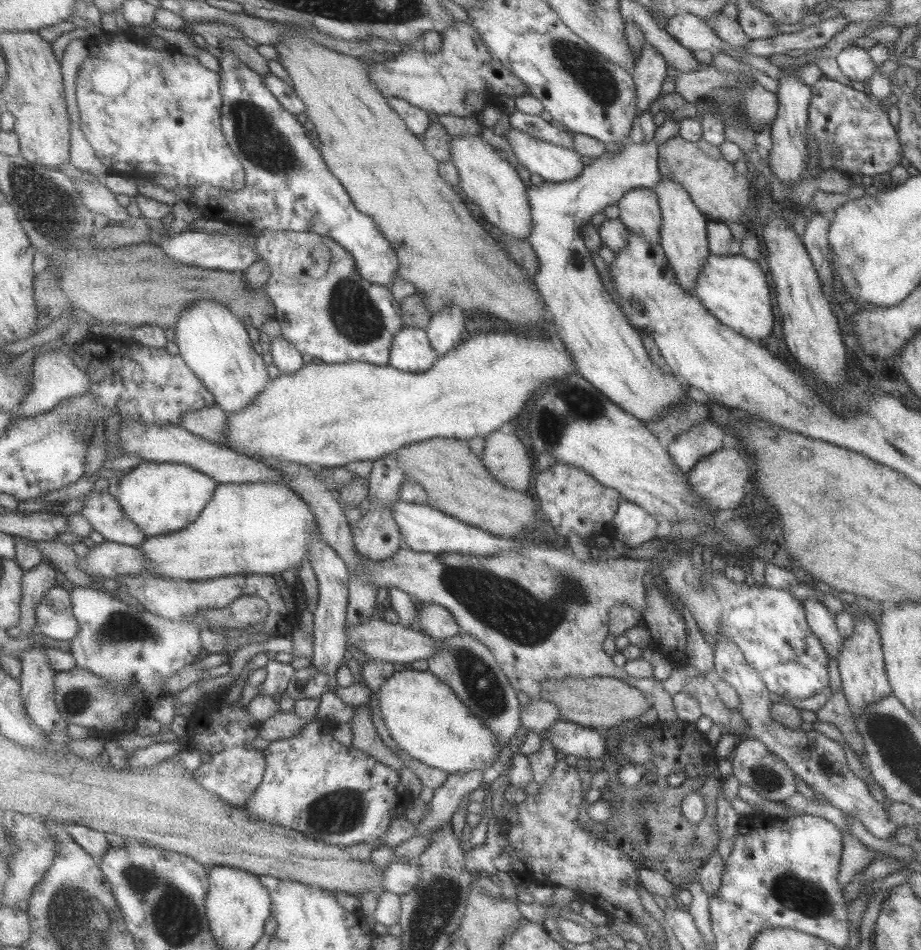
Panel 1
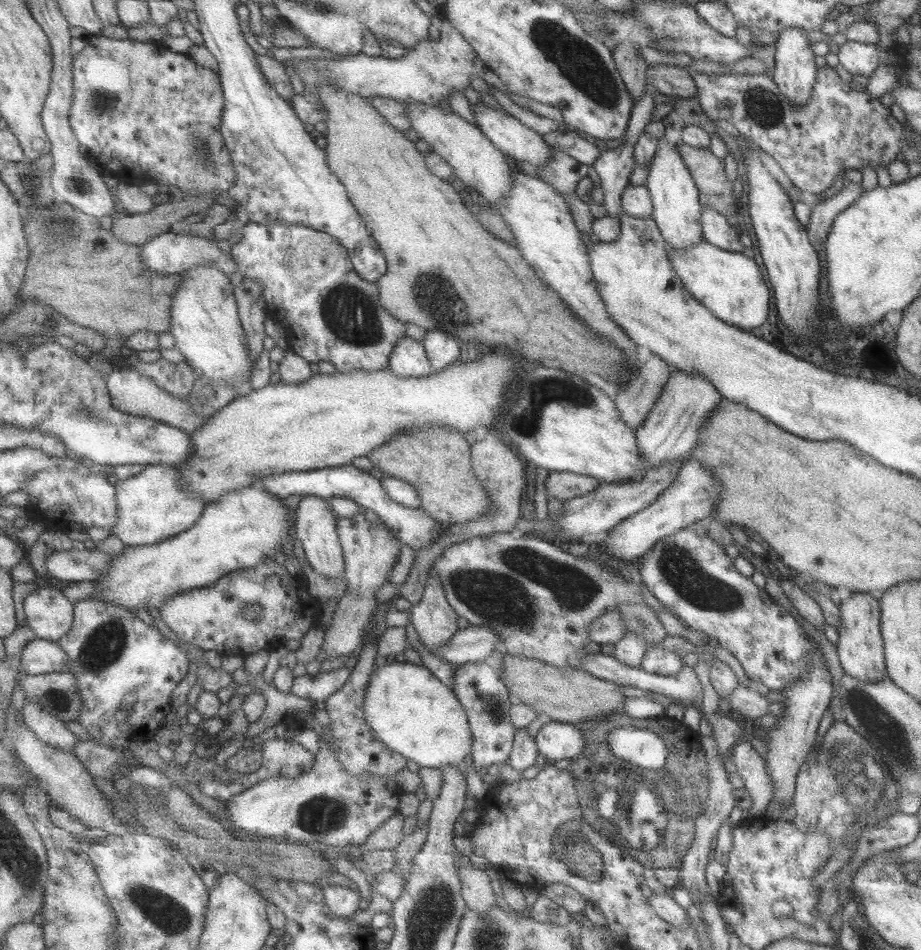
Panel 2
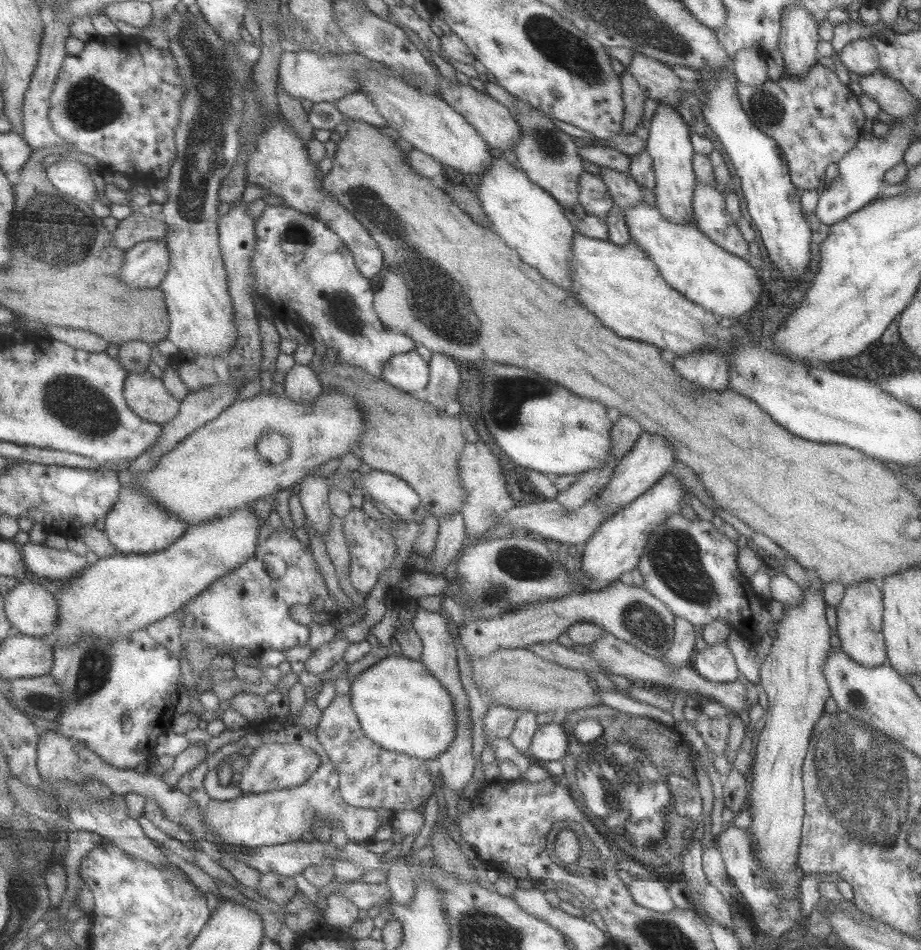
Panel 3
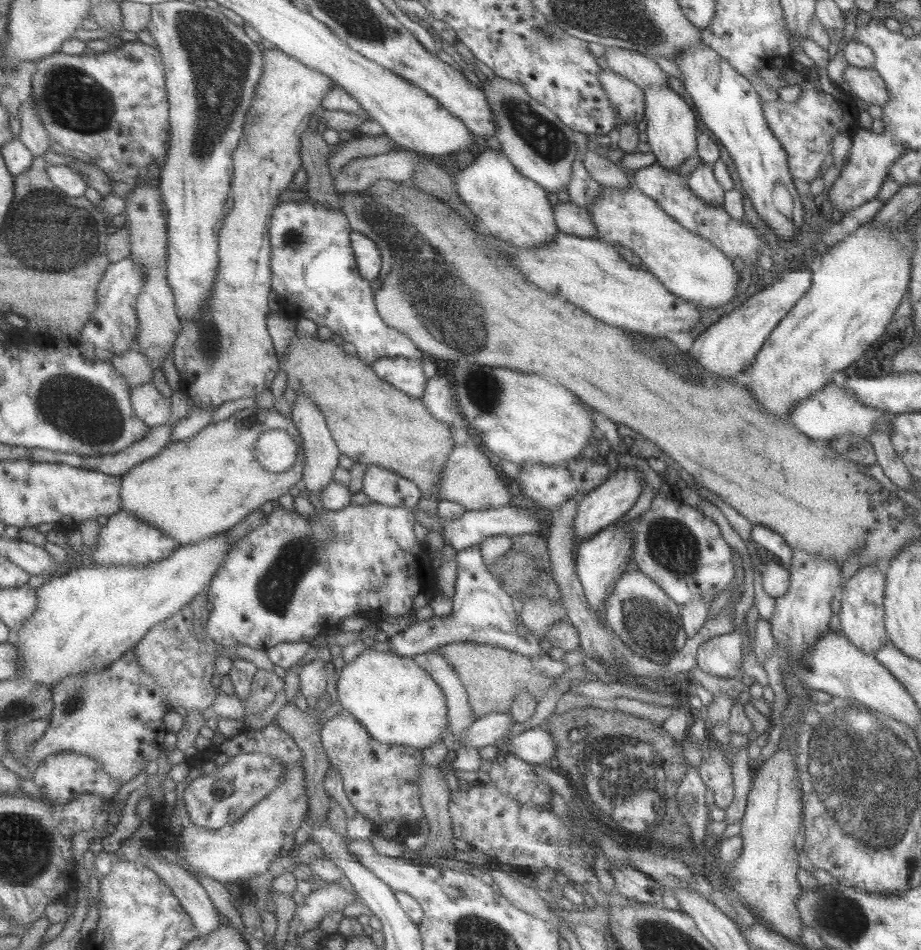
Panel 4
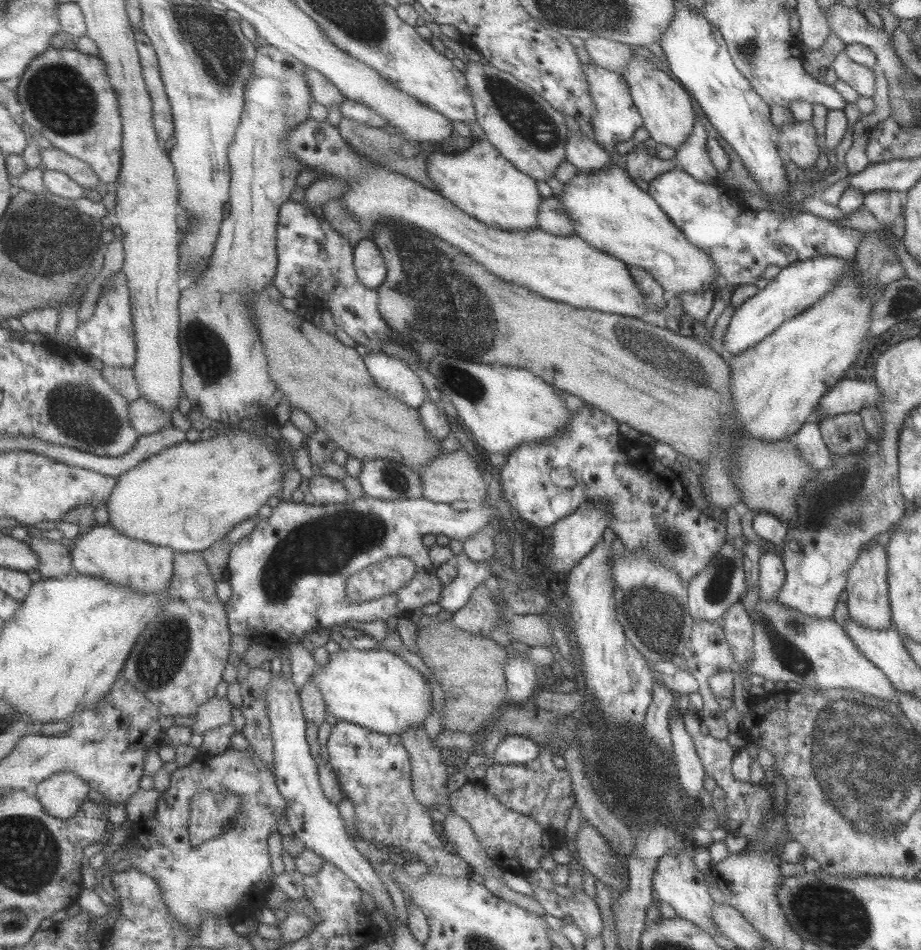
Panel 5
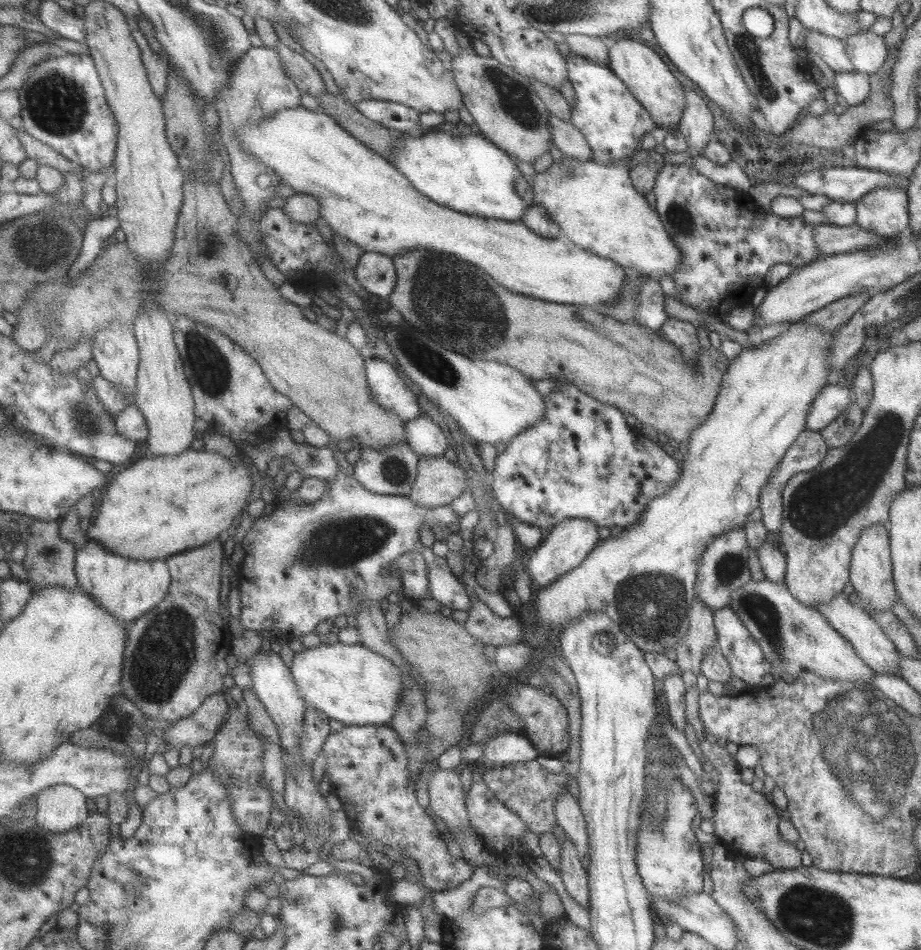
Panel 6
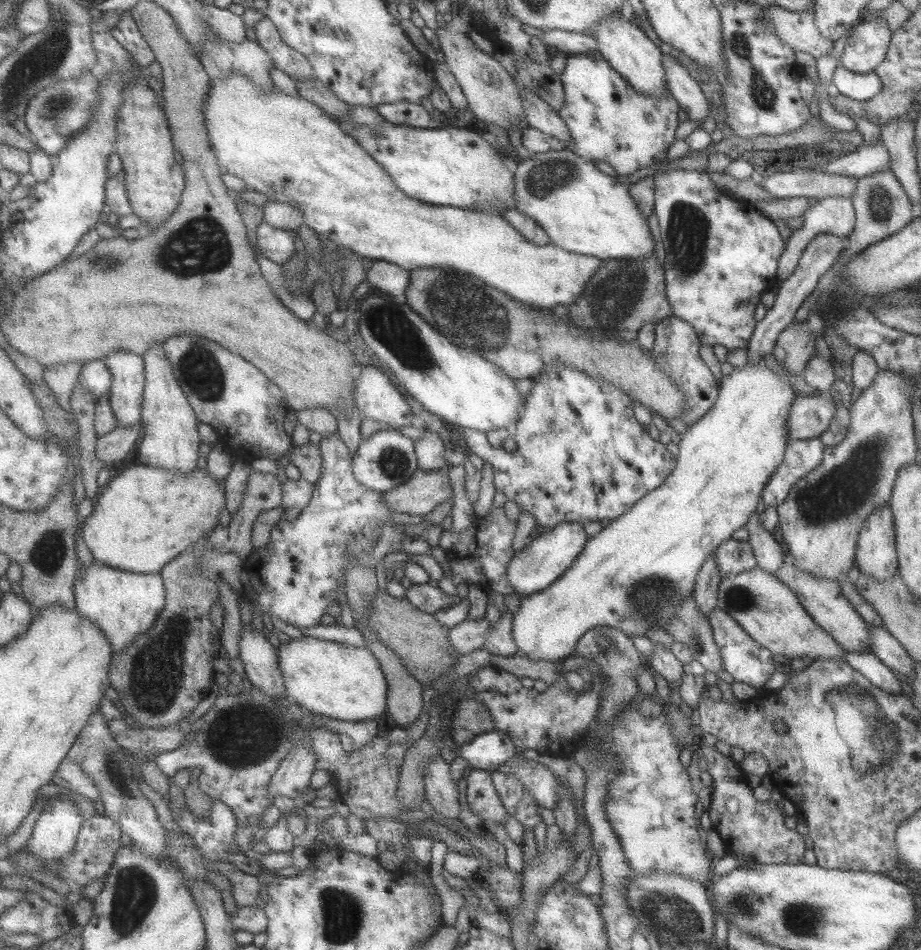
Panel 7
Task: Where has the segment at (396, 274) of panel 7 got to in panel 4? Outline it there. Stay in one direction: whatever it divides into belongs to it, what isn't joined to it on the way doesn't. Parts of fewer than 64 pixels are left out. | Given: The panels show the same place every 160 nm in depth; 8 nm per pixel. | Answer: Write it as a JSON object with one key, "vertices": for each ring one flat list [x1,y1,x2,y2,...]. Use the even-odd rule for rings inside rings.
{"vertices":[[353,230,352,246,358,258,360,273,367,280,377,280,383,266,382,250,372,238,362,232]]}

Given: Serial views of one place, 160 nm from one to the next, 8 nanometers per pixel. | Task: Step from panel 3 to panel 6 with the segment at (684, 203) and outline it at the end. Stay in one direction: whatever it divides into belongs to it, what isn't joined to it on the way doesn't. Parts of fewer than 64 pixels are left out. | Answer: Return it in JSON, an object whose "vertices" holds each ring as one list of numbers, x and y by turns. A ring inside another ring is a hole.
{"vertices":[[637,37,608,39,608,66,631,90,634,97,651,114,651,121,658,129,677,129,685,108,685,93,677,79,667,69,661,56]]}

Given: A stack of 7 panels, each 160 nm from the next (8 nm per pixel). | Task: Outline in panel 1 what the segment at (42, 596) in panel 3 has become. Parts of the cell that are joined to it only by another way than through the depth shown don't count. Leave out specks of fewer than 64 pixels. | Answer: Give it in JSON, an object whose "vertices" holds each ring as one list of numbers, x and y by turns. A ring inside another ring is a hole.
{"vertices":[[55,585,37,607,38,630,57,640,73,640,80,631,80,622,75,616,72,592]]}

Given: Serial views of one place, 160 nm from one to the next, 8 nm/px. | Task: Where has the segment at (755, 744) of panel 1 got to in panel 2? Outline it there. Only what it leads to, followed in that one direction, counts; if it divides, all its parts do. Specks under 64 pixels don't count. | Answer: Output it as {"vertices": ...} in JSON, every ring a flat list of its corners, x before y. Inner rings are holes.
{"vertices":[[747,738,732,746,730,757,736,766,736,773,744,783,744,789,748,792,748,817,765,815,765,808,770,804,776,788,767,772,764,758,753,749]]}

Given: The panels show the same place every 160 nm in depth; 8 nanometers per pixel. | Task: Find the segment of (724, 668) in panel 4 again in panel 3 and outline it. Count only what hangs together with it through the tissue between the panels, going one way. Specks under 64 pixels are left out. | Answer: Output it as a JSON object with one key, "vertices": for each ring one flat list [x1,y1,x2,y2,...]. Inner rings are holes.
{"vertices":[[724,641,708,645,702,651,695,651,689,664,705,680,730,683,737,678,735,659]]}

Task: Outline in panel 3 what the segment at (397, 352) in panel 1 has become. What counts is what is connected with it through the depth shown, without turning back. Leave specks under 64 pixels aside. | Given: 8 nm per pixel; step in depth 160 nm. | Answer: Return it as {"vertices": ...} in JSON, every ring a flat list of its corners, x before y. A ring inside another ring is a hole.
{"vertices":[[417,350,396,355,383,370,383,379,405,393,422,396,430,382,430,364]]}

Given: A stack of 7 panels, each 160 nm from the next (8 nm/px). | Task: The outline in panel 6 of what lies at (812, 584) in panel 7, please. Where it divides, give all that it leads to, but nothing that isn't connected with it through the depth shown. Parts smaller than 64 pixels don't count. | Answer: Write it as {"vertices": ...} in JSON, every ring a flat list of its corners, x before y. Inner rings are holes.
{"vertices":[[843,592,835,595,831,601,819,603,813,607,819,611,822,617,831,624,831,626,854,648,857,656,877,674,892,674,893,676,900,676,899,659,900,654,896,651,895,645,889,640,889,637,881,630,881,627,873,620,863,609,857,604,850,602,850,599]]}

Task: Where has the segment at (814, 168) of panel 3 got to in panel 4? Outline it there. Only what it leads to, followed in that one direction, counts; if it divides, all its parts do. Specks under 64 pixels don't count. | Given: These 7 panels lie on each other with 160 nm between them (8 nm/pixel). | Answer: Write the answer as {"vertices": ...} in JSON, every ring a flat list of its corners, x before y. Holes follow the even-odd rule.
{"vertices":[[807,37,799,42,799,46,806,55,811,56,814,66,806,69,803,83,799,84,800,93,796,102,788,103,781,99,766,101,760,98,760,105,767,127,786,152,790,175,793,179,810,183,814,178,822,176,832,164,832,138,843,133,851,136,859,128,859,110,852,94,827,77,827,50]]}

